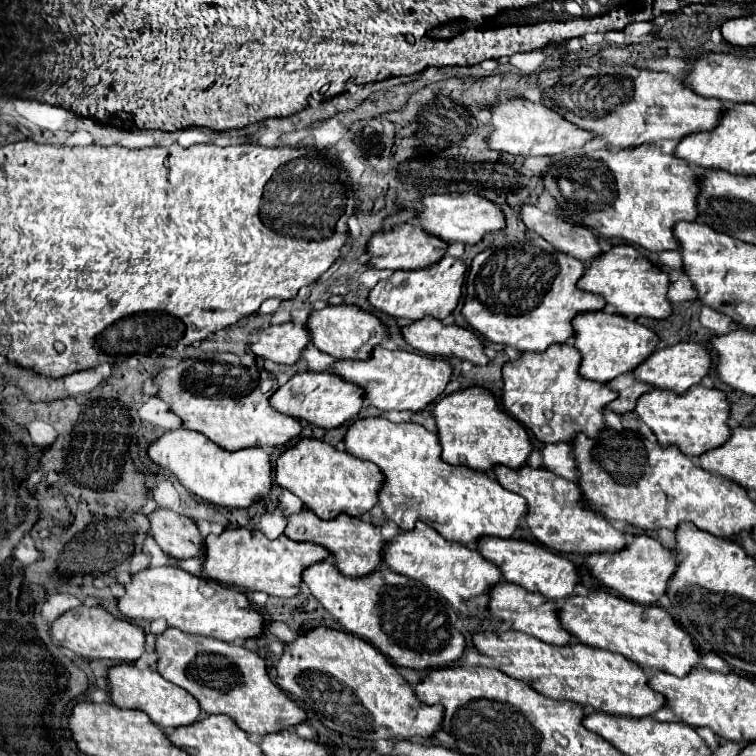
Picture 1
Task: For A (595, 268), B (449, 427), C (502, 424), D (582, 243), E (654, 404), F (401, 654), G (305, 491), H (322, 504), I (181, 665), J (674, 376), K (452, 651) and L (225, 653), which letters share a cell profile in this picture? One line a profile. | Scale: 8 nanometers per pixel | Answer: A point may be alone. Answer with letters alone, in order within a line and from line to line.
A
B C
D
E
F K
G H
I L
J

